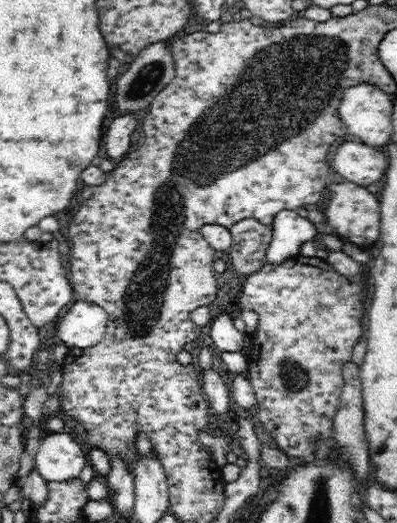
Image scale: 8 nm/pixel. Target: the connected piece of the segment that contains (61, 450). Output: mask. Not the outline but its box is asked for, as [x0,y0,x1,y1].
[35,431,87,482]

